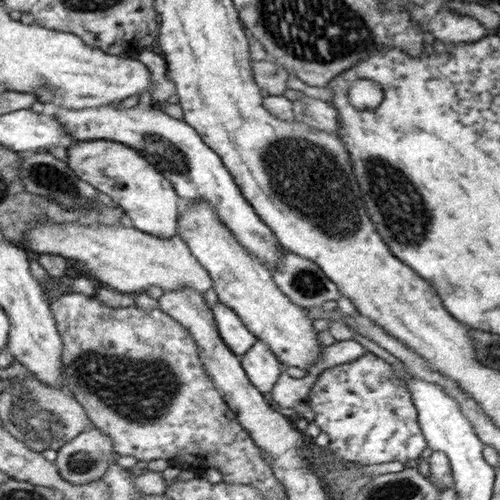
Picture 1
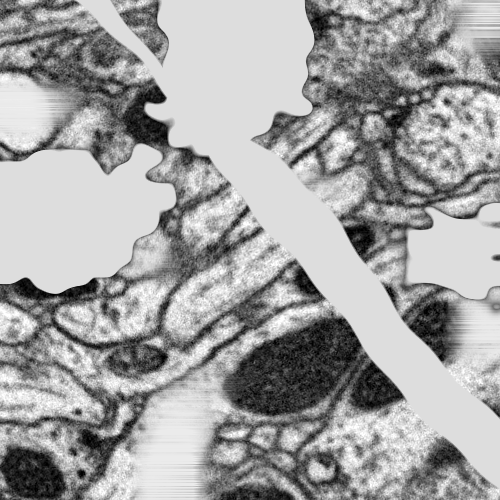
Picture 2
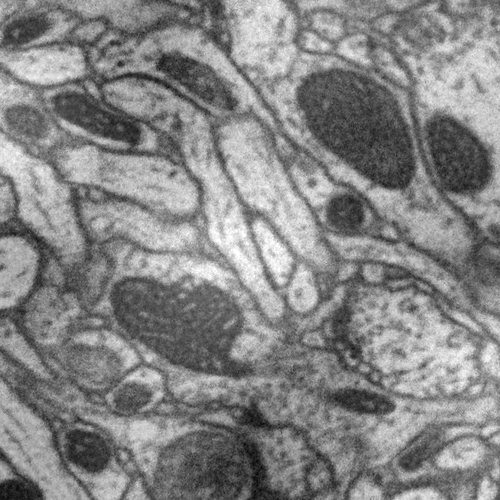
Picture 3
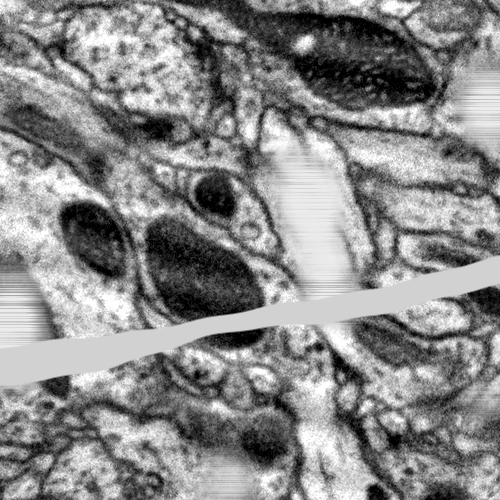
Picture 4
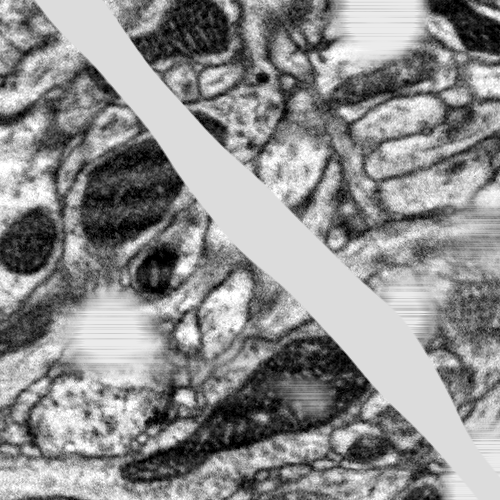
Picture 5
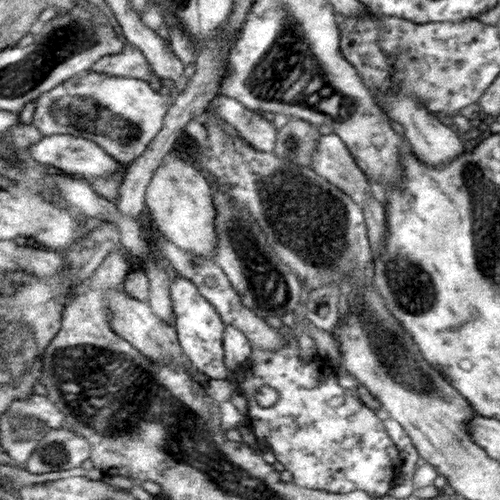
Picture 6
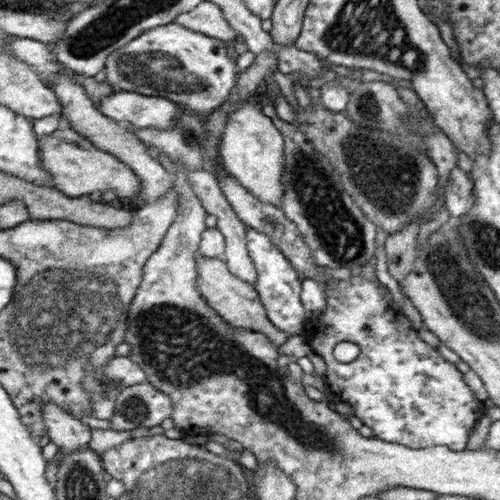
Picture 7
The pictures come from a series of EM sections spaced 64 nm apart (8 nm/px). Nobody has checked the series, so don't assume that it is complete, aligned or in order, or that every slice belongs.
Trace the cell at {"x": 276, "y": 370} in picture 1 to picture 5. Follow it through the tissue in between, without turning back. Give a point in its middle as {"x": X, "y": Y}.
{"x": 186, "y": 337}

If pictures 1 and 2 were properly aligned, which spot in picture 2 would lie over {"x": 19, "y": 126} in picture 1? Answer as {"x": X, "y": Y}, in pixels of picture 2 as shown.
{"x": 6, "y": 324}

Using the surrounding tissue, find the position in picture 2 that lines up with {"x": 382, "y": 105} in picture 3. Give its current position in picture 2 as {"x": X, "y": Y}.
{"x": 313, "y": 392}

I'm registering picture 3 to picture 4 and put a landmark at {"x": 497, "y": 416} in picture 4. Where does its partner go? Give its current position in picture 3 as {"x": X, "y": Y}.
{"x": 76, "y": 1}

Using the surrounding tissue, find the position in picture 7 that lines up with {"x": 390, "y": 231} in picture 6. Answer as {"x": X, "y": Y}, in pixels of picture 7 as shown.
{"x": 465, "y": 186}

